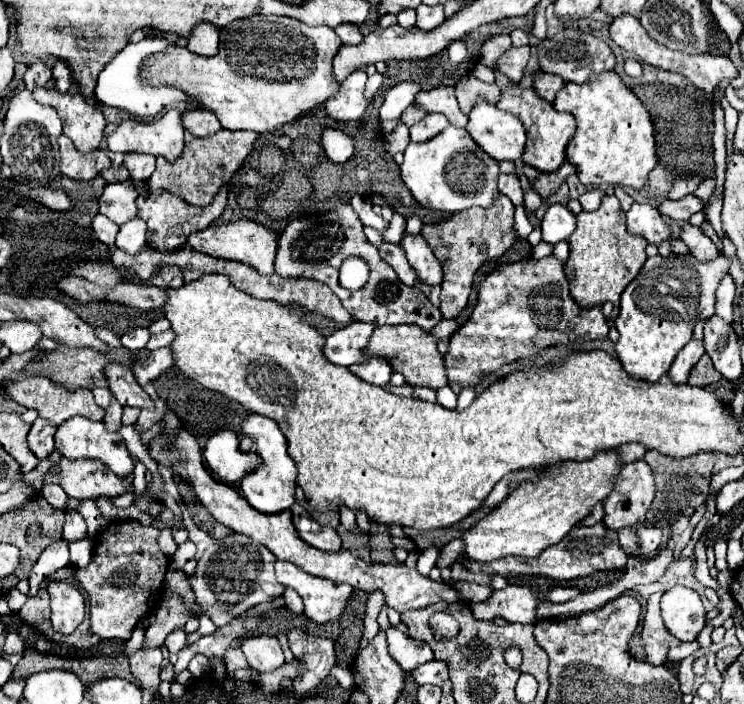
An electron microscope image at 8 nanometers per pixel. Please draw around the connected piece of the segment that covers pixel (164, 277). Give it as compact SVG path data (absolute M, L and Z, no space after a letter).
M165 264L161 270L157 270L157 274L149 282L143 282L143 284L159 286L159 288L179 288L183 286L183 272L179 266Z

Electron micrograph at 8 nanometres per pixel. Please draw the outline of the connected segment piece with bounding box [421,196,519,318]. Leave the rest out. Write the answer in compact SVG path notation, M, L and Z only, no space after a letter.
M497 196L495 204L491 208L469 208L467 212L457 212L449 216L447 220L423 226L421 236L429 244L429 248L435 252L435 258L443 266L443 282L441 282L441 314L443 318L457 318L459 312L467 306L467 298L471 294L475 272L487 262L503 256L515 242L515 218L513 218L515 206L507 196Z

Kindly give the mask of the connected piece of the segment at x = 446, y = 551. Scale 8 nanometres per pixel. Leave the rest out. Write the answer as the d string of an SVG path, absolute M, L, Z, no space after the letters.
M461 539L452 540L442 548L436 566L440 569L451 566L458 560L463 552L462 550L463 541Z

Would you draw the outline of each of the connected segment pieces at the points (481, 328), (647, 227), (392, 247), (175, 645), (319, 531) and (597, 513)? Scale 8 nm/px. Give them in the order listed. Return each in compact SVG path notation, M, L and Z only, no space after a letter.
M547 256L543 260L527 258L527 260L519 260L519 262L511 262L511 264L501 264L481 280L479 294L477 294L477 306L473 308L471 318L451 336L449 348L445 352L449 388L455 394L459 394L467 386L481 384L483 376L499 370L499 366L503 366L503 364L531 358L533 354L537 354L539 350L549 348L549 346L605 338L607 332L609 332L609 326L607 326L605 316L599 306L581 308L575 304L575 300L569 294L563 264L555 256Z
M633 204L627 212L627 232L647 238L647 242L659 246L663 240L673 236L673 230L667 226L663 216L651 204Z
M383 242L381 248L381 258L395 270L397 278L405 284L405 286L413 286L415 280L415 272L411 272L411 266L407 266L407 258L403 256L403 248L399 244L387 244Z
M179 630L179 632L171 632L171 636L167 636L165 638L165 642L163 642L163 646L169 650L169 652L179 652L183 646L185 646L185 638L187 638L187 634L185 634L185 630Z
M299 504L293 506L293 524L299 538L323 552L337 552L341 548L341 538L331 526L319 526Z
M599 502L599 504L593 508L593 512L591 512L579 526L593 526L593 524L597 524L597 522L603 520L603 514L605 514L605 510L603 510L603 502Z

